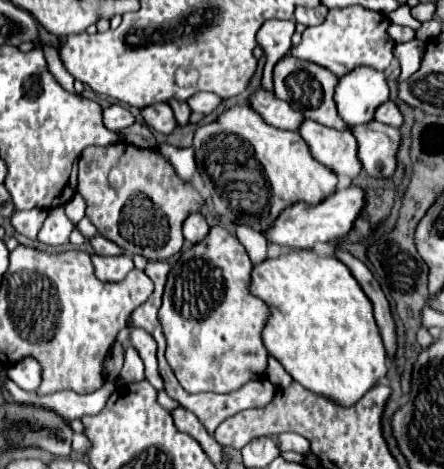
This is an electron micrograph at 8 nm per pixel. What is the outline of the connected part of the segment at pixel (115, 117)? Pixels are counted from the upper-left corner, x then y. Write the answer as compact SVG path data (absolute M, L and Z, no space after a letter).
M112 104L112 106L108 106L104 110L104 126L108 130L118 132L118 130L128 128L132 124L134 124L134 116L132 116L132 112L128 108L124 108L120 104Z

